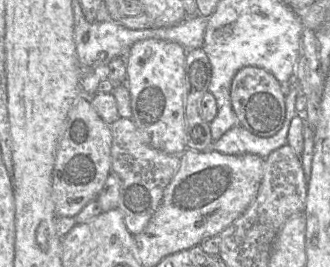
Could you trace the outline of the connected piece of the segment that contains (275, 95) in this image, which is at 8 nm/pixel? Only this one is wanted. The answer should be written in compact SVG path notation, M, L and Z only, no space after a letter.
M254 66L239 69L231 83L230 99L238 125L260 137L275 135L285 116L285 97L281 85L268 71Z

